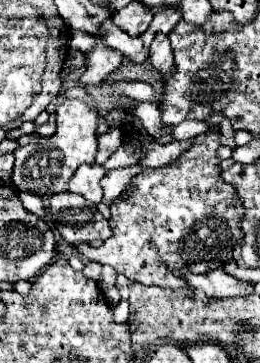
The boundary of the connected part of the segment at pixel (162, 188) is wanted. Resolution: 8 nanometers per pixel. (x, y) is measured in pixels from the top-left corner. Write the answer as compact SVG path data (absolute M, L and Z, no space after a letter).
M220 131L198 135L192 149L182 153L176 163L160 169L144 169L132 179L134 191L110 207L112 237L102 247L95 248L87 243L75 244L74 249L88 261L100 265L112 265L118 273L130 281L158 287L188 287L184 279L170 275L170 267L188 267L190 271L208 271L208 267L222 267L232 257L232 247L240 241L240 203L236 203L236 191L220 179L220 167L216 149L220 147Z

